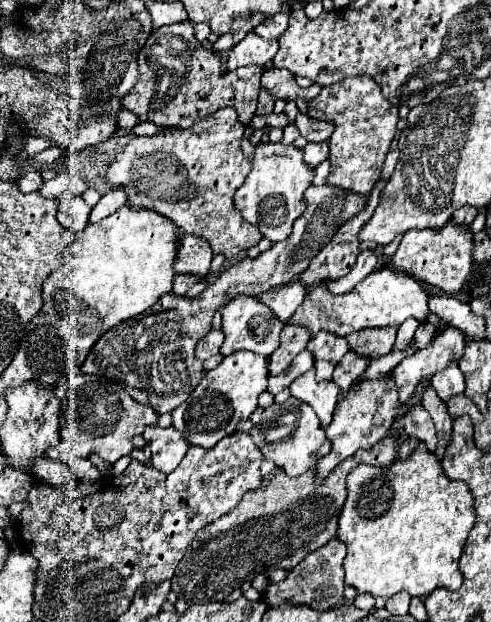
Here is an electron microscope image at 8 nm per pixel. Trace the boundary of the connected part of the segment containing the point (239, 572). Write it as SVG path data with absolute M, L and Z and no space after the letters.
M385 436L371 450L359 450L339 464L321 486L315 486L313 470L297 478L289 478L283 470L265 476L261 492L259 488L245 492L231 512L209 524L205 530L199 530L175 568L171 590L177 598L195 606L203 602L219 602L235 588L251 582L257 574L273 568L293 570L307 554L337 536L337 520L347 498L347 474L359 464L389 466L395 460L395 454L395 438Z

